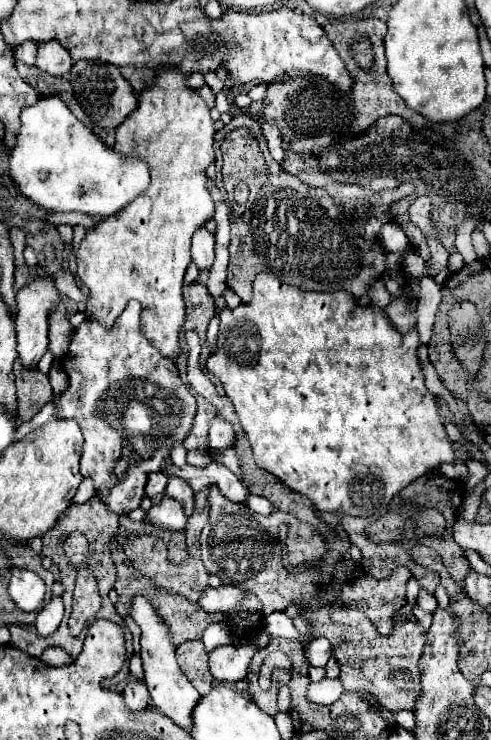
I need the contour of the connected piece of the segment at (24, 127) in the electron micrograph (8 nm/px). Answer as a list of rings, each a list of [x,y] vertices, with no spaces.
[[[39,98],[21,112],[21,128],[9,156],[9,174],[19,192],[47,212],[83,212],[107,218],[149,186],[147,164],[123,158],[91,128],[79,122],[61,98]]]

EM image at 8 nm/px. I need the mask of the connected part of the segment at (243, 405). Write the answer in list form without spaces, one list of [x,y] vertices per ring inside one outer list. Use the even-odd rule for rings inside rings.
[[[261,272],[253,282],[253,300],[233,310],[223,308],[219,314],[219,320],[221,320],[221,328],[219,328],[217,352],[207,360],[207,370],[213,378],[221,380],[221,384],[225,386],[225,392],[231,398],[235,412],[239,416],[239,422],[253,448],[255,464],[265,472],[273,474],[289,490],[307,496],[317,510],[339,512],[349,516],[369,516],[375,510],[385,508],[393,496],[397,496],[403,488],[407,488],[419,476],[439,468],[443,462],[455,460],[453,444],[449,442],[445,426],[441,424],[435,398],[425,388],[423,374],[417,362],[417,346],[419,346],[417,328],[413,328],[413,332],[403,336],[391,326],[391,322],[387,320],[381,308],[359,306],[355,296],[347,292],[303,292],[293,286],[281,284],[275,276],[265,272]]]

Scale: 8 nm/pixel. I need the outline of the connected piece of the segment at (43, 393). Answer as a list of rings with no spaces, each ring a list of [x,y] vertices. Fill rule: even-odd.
[[[19,360],[15,362],[15,384],[17,384],[17,400],[19,400],[19,422],[29,422],[47,402],[53,398],[53,390],[49,378],[39,370],[25,370]]]

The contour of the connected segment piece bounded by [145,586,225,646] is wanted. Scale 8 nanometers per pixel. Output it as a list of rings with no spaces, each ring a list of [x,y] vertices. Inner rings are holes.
[[[147,586],[151,592],[149,596],[151,604],[155,606],[155,612],[163,622],[167,624],[171,638],[175,646],[187,642],[187,640],[201,640],[205,628],[211,622],[223,622],[225,614],[219,612],[205,612],[201,606],[187,602],[187,600],[175,600],[171,592],[161,592],[155,586]],[[159,590],[159,592],[157,592]]]

